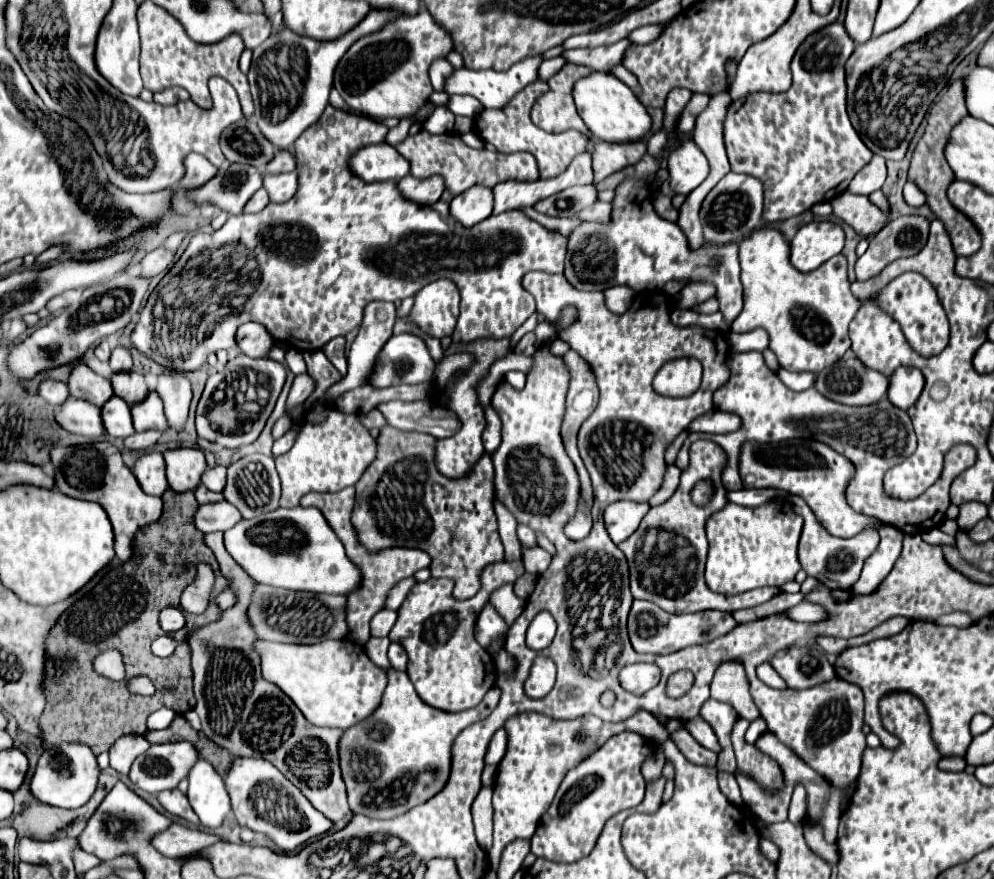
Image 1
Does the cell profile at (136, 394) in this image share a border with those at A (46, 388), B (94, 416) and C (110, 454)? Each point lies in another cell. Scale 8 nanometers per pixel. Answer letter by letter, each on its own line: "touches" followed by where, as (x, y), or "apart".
A: apart
B: apart
C: apart

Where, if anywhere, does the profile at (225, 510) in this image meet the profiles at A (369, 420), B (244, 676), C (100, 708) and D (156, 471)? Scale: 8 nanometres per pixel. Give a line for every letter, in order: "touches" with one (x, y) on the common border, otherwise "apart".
A: apart
B: touches (215, 531)
C: touches (195, 522)
D: apart

